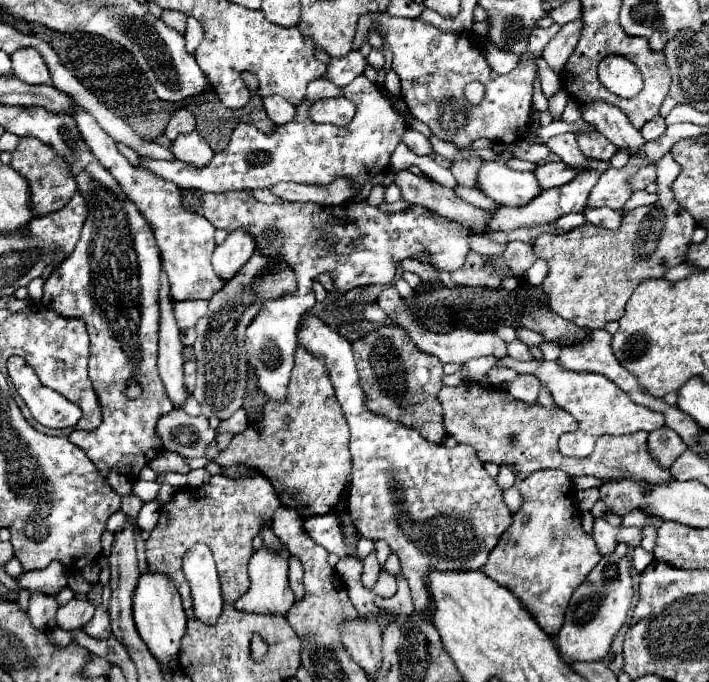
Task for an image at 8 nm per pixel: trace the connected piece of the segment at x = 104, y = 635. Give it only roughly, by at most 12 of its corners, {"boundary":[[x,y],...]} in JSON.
{"boundary":[[98,605],[84,631],[94,639],[112,637],[108,611]]}

